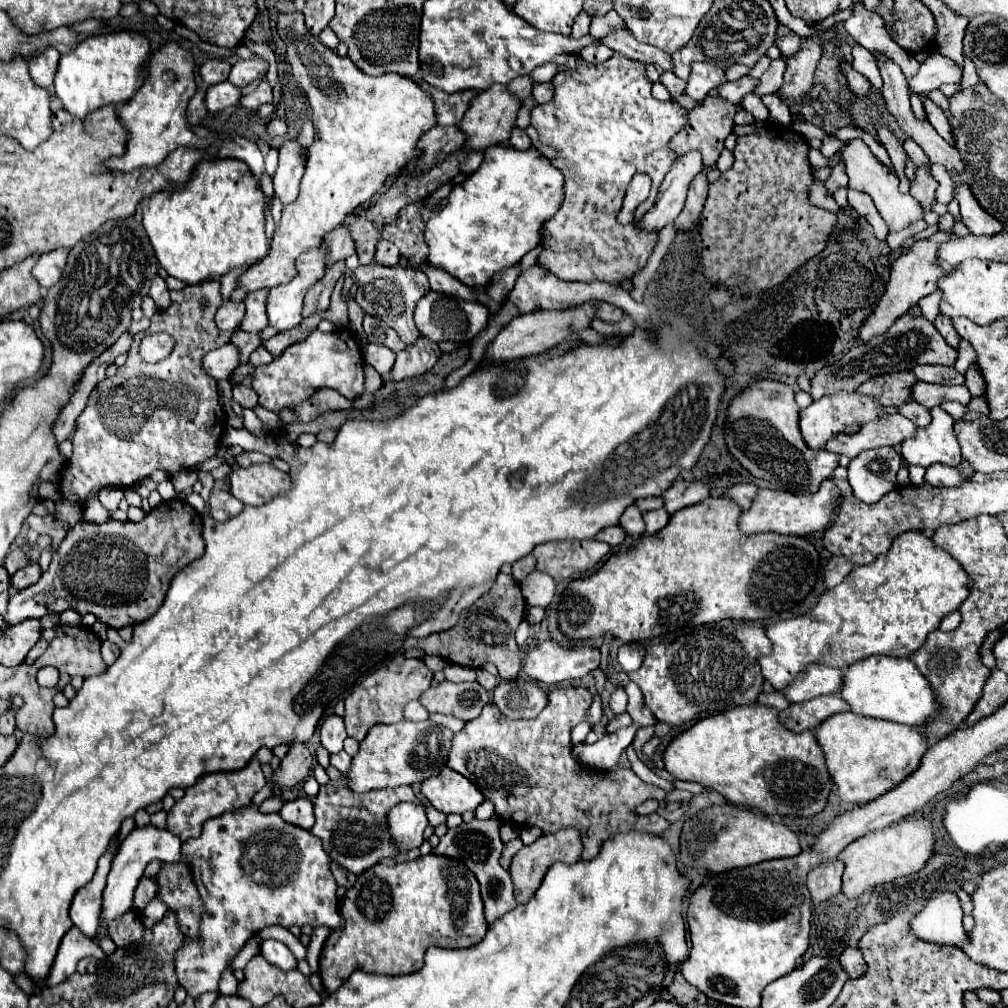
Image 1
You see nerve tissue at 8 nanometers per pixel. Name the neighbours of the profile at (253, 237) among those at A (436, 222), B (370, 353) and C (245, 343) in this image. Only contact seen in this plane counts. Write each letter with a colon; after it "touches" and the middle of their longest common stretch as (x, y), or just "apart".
A: apart
B: apart
C: apart

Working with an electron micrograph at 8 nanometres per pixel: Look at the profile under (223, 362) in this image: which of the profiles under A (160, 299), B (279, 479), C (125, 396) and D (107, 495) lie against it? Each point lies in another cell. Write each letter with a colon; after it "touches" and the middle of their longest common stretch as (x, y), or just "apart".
A: apart
B: apart
C: touches (205, 355)
D: apart

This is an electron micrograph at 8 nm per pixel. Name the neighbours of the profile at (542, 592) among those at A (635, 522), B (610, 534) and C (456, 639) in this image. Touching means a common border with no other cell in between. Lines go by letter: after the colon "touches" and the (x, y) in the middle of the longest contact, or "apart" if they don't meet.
A: apart
B: apart
C: touches (523, 595)

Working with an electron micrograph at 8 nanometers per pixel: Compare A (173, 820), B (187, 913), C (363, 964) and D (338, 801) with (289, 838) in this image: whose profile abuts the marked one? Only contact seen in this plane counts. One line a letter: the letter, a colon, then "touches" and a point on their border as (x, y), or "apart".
A: touches (215, 817)
B: touches (202, 901)
C: touches (340, 913)
D: touches (321, 844)

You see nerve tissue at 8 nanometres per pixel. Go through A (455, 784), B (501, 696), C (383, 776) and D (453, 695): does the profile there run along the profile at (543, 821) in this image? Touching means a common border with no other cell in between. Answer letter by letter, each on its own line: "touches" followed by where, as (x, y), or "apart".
A: touches (468, 779)
B: touches (520, 718)
C: touches (450, 749)
D: touches (479, 713)

